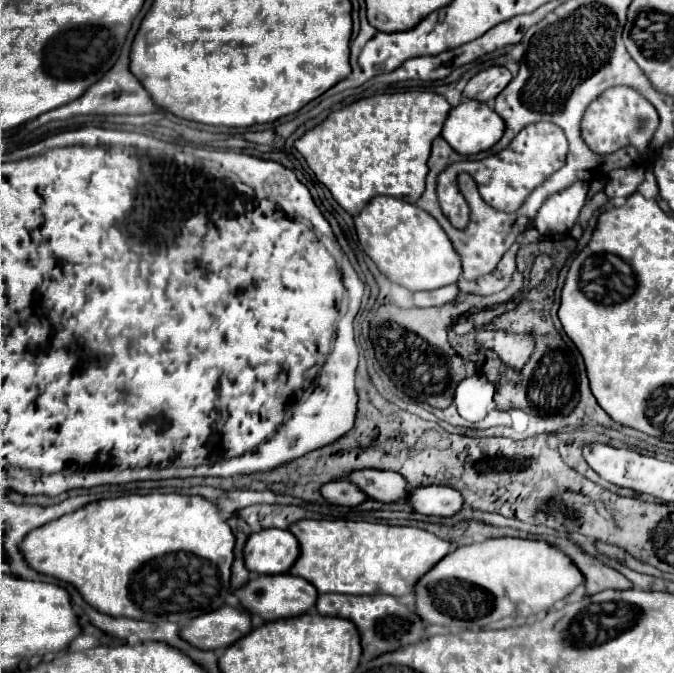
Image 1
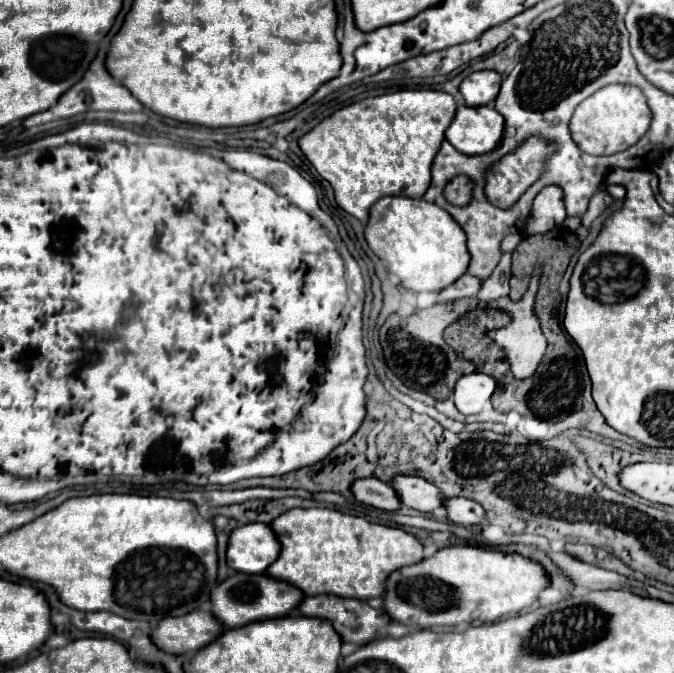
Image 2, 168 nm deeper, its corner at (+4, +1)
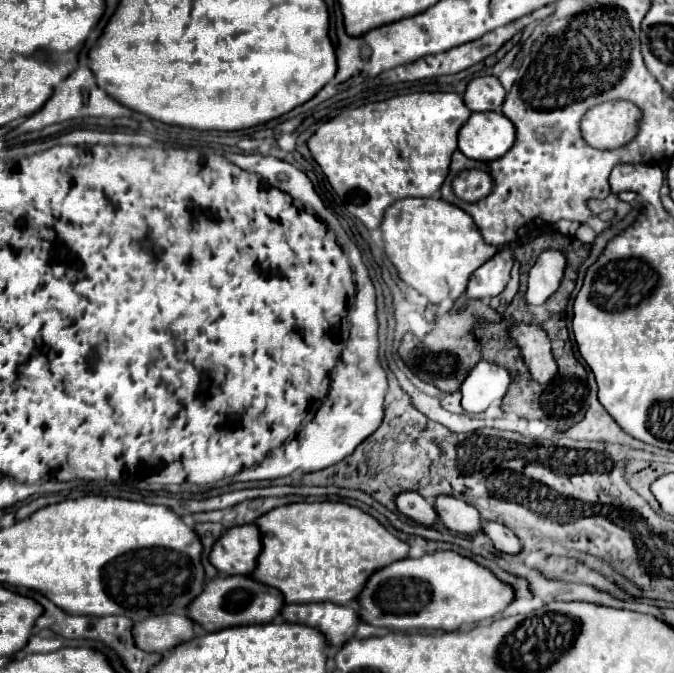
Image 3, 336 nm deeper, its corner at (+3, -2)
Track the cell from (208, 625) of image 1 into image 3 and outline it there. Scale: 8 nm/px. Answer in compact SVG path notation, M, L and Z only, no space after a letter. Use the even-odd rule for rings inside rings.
M166 614L166 616L150 616L150 620L140 620L134 624L134 644L144 652L164 654L174 646L188 642L194 638L194 622L184 614Z

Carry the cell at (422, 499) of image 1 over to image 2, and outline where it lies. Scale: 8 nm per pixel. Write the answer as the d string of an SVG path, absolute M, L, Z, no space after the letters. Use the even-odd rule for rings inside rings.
M445 497L447 519L461 525L475 525L485 519L485 511L479 503L465 497Z

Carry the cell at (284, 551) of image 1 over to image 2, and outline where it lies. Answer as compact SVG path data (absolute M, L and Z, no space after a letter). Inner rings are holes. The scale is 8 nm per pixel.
M241 525L229 537L227 565L241 573L265 573L281 553L269 525Z

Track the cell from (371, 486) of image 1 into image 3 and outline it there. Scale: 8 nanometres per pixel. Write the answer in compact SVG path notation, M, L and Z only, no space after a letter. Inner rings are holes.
M438 496L434 502L434 508L440 516L440 522L452 530L452 532L460 532L460 534L468 534L468 536L476 536L482 532L482 518L476 512L474 506L452 498L452 496Z

